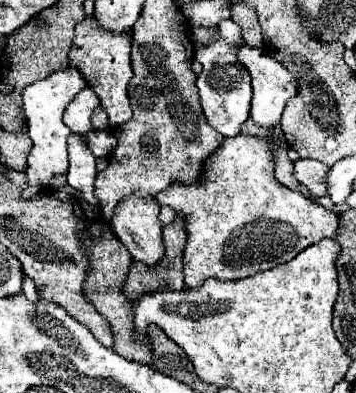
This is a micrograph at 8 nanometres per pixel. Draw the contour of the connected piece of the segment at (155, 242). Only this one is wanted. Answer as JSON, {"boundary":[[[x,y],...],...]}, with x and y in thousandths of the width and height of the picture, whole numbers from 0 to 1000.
{"boundary":[[[365,501],[365,511],[348,511],[331,527],[315,562],[320,598],[354,623],[376,664],[399,664],[416,679],[444,674],[444,664],[461,654],[444,542],[449,522],[438,506],[388,511],[388,501]]]}

